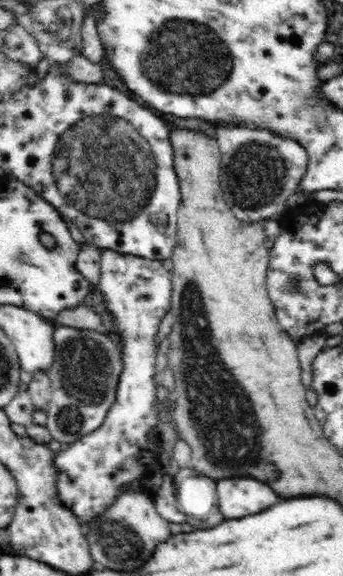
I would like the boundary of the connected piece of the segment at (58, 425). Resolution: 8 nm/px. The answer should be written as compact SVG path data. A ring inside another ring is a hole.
M53 324L54 326L54 363L47 368L52 388L52 398L47 405L47 424L45 428L50 432L53 440L65 446L80 441L102 426L110 406L116 402L118 378L124 370L121 359L121 349L118 342L111 336L94 330L80 330L72 327Z

